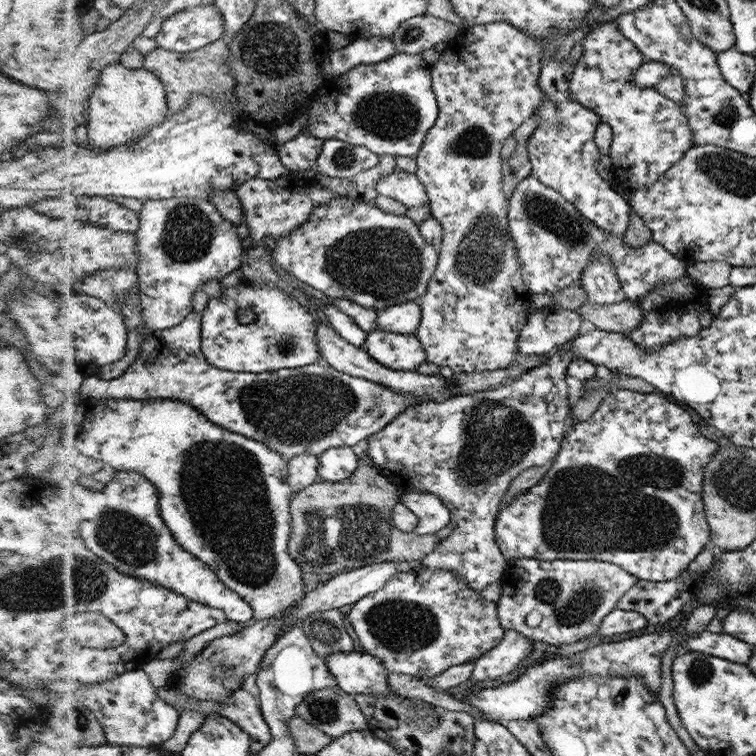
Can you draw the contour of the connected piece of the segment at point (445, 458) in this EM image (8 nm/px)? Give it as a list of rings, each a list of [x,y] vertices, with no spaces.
[[[568,341],[552,351],[543,366],[531,368],[528,373],[510,383],[470,395],[408,407],[382,431],[366,440],[367,453],[375,468],[379,469],[379,473],[392,486],[399,488],[401,494],[426,492],[438,496],[451,511],[451,520],[456,521],[456,529],[452,531],[452,535],[444,538],[436,544],[433,552],[424,556],[420,568],[451,569],[452,572],[459,573],[459,580],[466,580],[476,592],[482,592],[494,582],[498,583],[510,569],[496,538],[496,515],[501,510],[512,483],[524,471],[536,467],[551,467],[555,463],[556,456],[562,450],[562,442],[574,425],[569,417],[571,407],[566,385],[568,366],[574,359],[567,352],[571,344],[572,341]]]

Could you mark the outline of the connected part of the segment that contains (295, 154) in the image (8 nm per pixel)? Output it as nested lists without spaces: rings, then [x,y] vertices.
[[[305,131],[276,147],[283,163],[296,174],[310,170],[316,164],[316,158],[319,158],[320,148],[323,148],[322,139],[313,137]]]

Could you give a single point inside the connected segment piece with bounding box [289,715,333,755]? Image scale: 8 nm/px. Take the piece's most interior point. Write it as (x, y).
(310, 740)

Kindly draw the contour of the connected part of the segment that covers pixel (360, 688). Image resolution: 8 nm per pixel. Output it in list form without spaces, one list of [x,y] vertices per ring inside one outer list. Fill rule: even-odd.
[[[335,652],[326,663],[338,680],[339,688],[351,696],[374,693],[378,696],[396,695],[388,687],[388,671],[376,656],[359,652]]]

